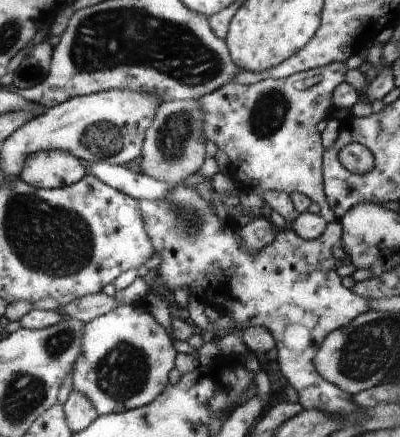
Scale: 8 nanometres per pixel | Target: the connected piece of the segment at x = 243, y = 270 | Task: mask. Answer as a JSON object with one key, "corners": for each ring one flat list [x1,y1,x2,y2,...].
{"corners":[[179,183,162,199,138,199,138,205,155,254,161,256,158,273,168,293,177,288,184,289,189,296,197,296,197,300,201,300,205,306,210,305,222,314,231,316,236,328,265,327,277,345,283,342,285,332,291,332,291,346,287,344,287,348,311,354,313,360,318,348,331,331,349,324,356,316,369,310,368,301,344,287,341,283,342,278,336,272,331,250,335,244,339,246,342,235,339,220,329,223,319,238,310,241,303,240,289,226,278,229,270,245,252,253,242,247,239,227,222,213,216,213,191,185]]}

